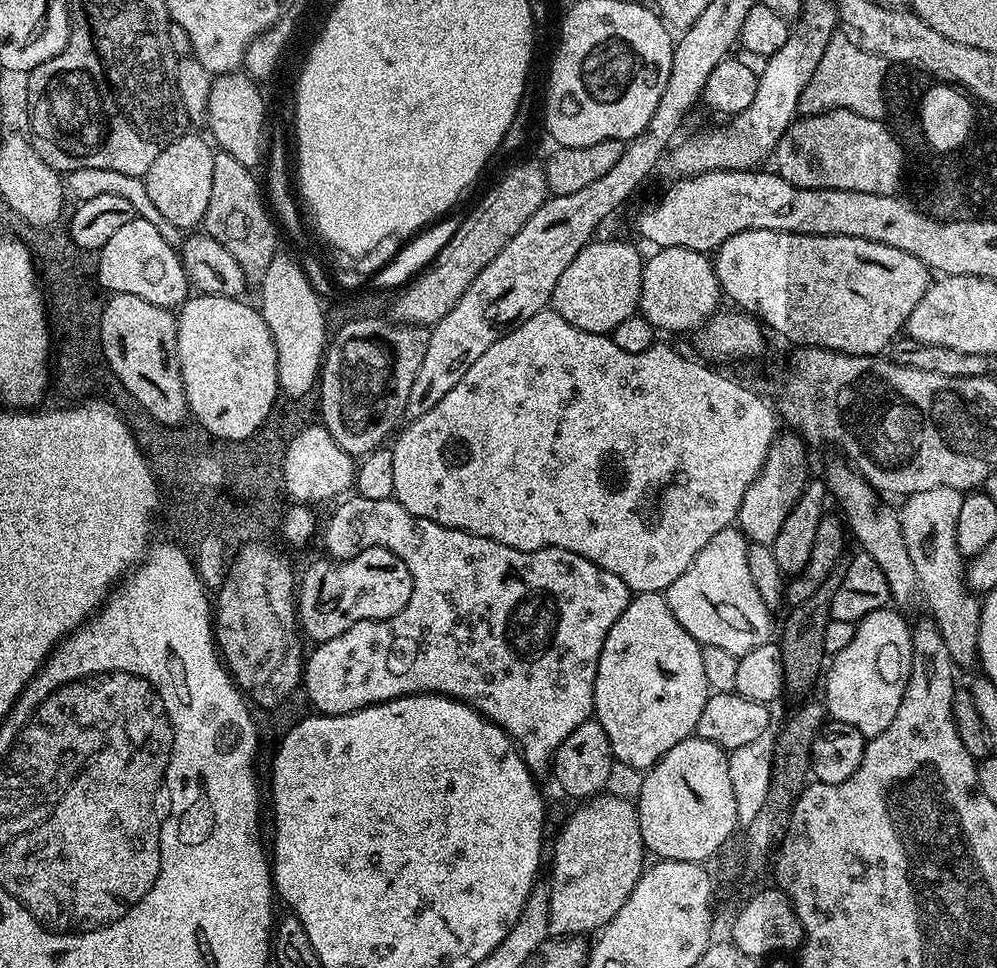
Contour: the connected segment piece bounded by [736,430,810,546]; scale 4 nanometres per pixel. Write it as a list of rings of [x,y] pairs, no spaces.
[[[781,431],[773,440],[766,454],[766,462],[762,462],[762,470],[754,478],[754,482],[750,482],[736,515],[736,524],[740,531],[753,544],[772,545],[774,538],[778,538],[778,530],[782,530],[782,522],[786,522],[790,510],[798,502],[810,479],[809,449],[795,431],[787,431]]]

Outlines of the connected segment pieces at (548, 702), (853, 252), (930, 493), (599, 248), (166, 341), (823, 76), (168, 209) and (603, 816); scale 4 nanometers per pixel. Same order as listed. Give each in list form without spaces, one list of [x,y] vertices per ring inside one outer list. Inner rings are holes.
[[[355,494],[341,499],[340,504],[332,512],[328,525],[324,528],[324,548],[331,559],[339,562],[349,560],[359,554],[363,548],[385,548],[390,550],[402,562],[406,562],[406,570],[412,575],[412,593],[410,602],[394,618],[389,620],[363,620],[350,630],[346,630],[338,638],[317,643],[316,648],[307,653],[302,677],[303,691],[308,691],[308,700],[313,704],[317,713],[325,716],[341,716],[369,708],[372,704],[381,704],[387,700],[396,700],[399,696],[419,696],[421,694],[435,694],[450,696],[453,700],[461,700],[469,704],[475,712],[485,716],[491,724],[497,724],[505,734],[522,749],[526,766],[532,771],[533,777],[540,778],[543,772],[547,773],[552,767],[552,757],[556,755],[558,746],[582,726],[582,722],[593,719],[594,716],[594,682],[598,670],[598,658],[602,654],[602,646],[606,642],[606,634],[610,634],[610,626],[618,622],[622,610],[626,610],[630,593],[626,582],[618,578],[618,574],[610,574],[594,562],[574,554],[570,550],[561,548],[543,548],[533,552],[514,550],[510,546],[502,546],[502,542],[494,542],[490,538],[475,536],[457,528],[447,528],[437,520],[418,518],[410,514],[395,498],[391,500],[375,500],[362,498]]]
[[[742,230],[742,234],[734,234],[726,238],[726,242],[722,242],[722,246],[716,249],[714,263],[721,293],[727,299],[729,296],[736,303],[733,305],[737,309],[752,313],[769,329],[772,327],[774,331],[781,332],[782,335],[789,336],[792,340],[797,340],[795,342],[797,345],[809,348],[828,348],[832,352],[845,352],[851,356],[874,356],[883,353],[901,335],[914,306],[918,306],[918,302],[926,294],[930,283],[930,270],[922,261],[914,258],[914,254],[894,250],[894,246],[882,246],[882,242],[870,242],[866,238],[850,238],[849,236],[803,236],[778,230]]]
[[[934,486],[932,490],[918,490],[911,492],[908,496],[903,497],[901,508],[898,508],[898,515],[900,518],[900,525],[902,526],[902,538],[908,547],[910,554],[910,562],[914,562],[914,574],[916,575],[917,585],[922,589],[922,600],[928,603],[931,619],[935,620],[936,628],[942,634],[942,638],[946,642],[946,650],[950,652],[950,658],[953,665],[961,666],[960,664],[973,664],[975,665],[978,660],[978,653],[980,651],[980,605],[981,601],[977,599],[973,593],[969,592],[966,587],[966,560],[965,557],[960,555],[956,539],[958,538],[958,513],[962,511],[962,502],[964,501],[965,493],[959,488],[951,488],[950,486]]]
[[[599,240],[589,242],[576,255],[574,262],[562,270],[558,286],[554,286],[551,307],[566,318],[570,326],[603,336],[611,334],[618,322],[626,322],[626,318],[637,315],[644,260],[632,244],[623,244],[620,240]]]
[[[121,292],[109,295],[103,301],[100,322],[100,350],[102,353],[103,363],[108,365],[108,369],[118,378],[118,382],[122,382],[122,386],[133,396],[140,405],[148,411],[148,413],[156,419],[159,424],[163,424],[166,428],[179,428],[185,423],[184,419],[189,419],[188,403],[186,402],[186,394],[184,393],[184,383],[182,382],[182,374],[180,373],[180,359],[176,351],[178,350],[178,330],[176,329],[176,316],[171,311],[162,306],[154,306],[154,302],[146,302],[146,298],[138,298],[138,294],[122,294]]]
[[[842,32],[835,33],[823,52],[822,60],[814,72],[813,78],[803,88],[798,106],[801,115],[816,115],[830,108],[850,109],[862,117],[883,119],[878,100],[880,92],[880,62],[868,58],[866,54],[856,50],[856,42]]]
[[[185,134],[170,142],[158,158],[154,158],[154,166],[142,178],[146,186],[146,194],[150,194],[154,206],[159,212],[174,222],[174,226],[187,230],[203,225],[206,206],[210,206],[210,189],[214,183],[214,148],[207,139]]]
[[[597,794],[577,803],[580,805],[569,814],[568,821],[556,836],[556,849],[552,852],[552,880],[547,881],[548,931],[556,936],[584,936],[603,929],[618,910],[622,910],[626,898],[630,898],[640,875],[646,870],[646,849],[635,803],[631,799],[608,795]]]

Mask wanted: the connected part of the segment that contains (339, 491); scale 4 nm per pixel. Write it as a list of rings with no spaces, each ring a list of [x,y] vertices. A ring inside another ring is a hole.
[[[322,426],[301,427],[284,449],[284,490],[296,502],[340,498],[353,487],[356,464],[353,457]],[[348,488],[348,490],[347,490]],[[345,491],[345,492],[344,492]],[[344,492],[344,493],[343,493]]]

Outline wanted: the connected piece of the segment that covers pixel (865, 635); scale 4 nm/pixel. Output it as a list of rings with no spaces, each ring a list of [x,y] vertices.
[[[892,606],[879,608],[859,620],[850,642],[831,657],[822,680],[822,703],[827,715],[835,723],[854,726],[854,730],[858,730],[865,738],[882,734],[882,730],[886,730],[886,726],[894,722],[894,714],[898,714],[898,706],[902,706],[902,694],[912,673],[912,628],[895,611],[899,612]]]

